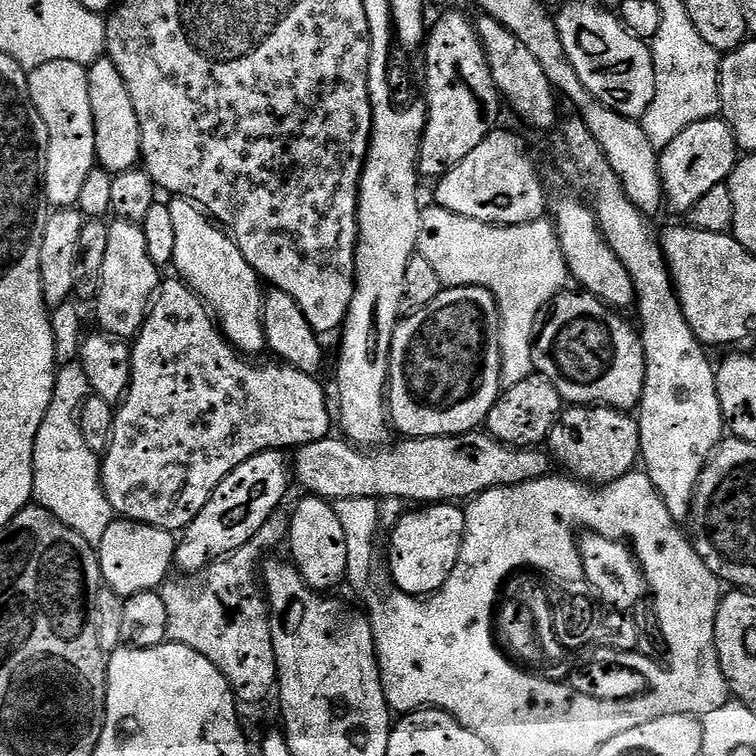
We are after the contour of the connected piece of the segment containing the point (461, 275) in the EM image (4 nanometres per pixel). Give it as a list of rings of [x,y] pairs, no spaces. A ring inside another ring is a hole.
[[[439,206],[431,207],[425,207],[420,214],[420,233],[416,243],[418,255],[430,262],[430,267],[438,273],[438,278],[442,278],[445,288],[485,288],[496,297],[500,311],[500,382],[504,388],[518,386],[518,382],[534,372],[532,345],[538,321],[552,299],[565,291],[567,284],[564,283],[570,280],[568,263],[560,249],[555,227],[549,221],[547,224],[544,218],[529,224],[483,224]]]

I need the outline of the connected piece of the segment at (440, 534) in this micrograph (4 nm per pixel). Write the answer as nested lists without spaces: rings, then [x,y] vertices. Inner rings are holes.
[[[432,502],[427,506],[420,506],[415,510],[409,510],[405,513],[401,520],[397,521],[394,527],[391,529],[392,537],[388,540],[388,565],[386,565],[387,571],[390,573],[393,584],[404,593],[405,597],[408,598],[423,598],[425,596],[433,595],[440,591],[440,587],[446,582],[446,578],[450,578],[450,574],[454,570],[454,566],[458,562],[458,554],[462,550],[462,542],[464,541],[464,513],[463,507],[457,506],[452,502]]]

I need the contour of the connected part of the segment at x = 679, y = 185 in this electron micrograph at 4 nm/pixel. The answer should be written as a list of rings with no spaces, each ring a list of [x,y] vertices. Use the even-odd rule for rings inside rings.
[[[722,118],[694,122],[686,126],[660,152],[660,181],[664,187],[667,207],[686,214],[713,186],[725,183],[738,159],[736,139],[732,128]]]

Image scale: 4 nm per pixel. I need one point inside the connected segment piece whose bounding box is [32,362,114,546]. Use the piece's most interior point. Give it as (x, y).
(67, 483)

